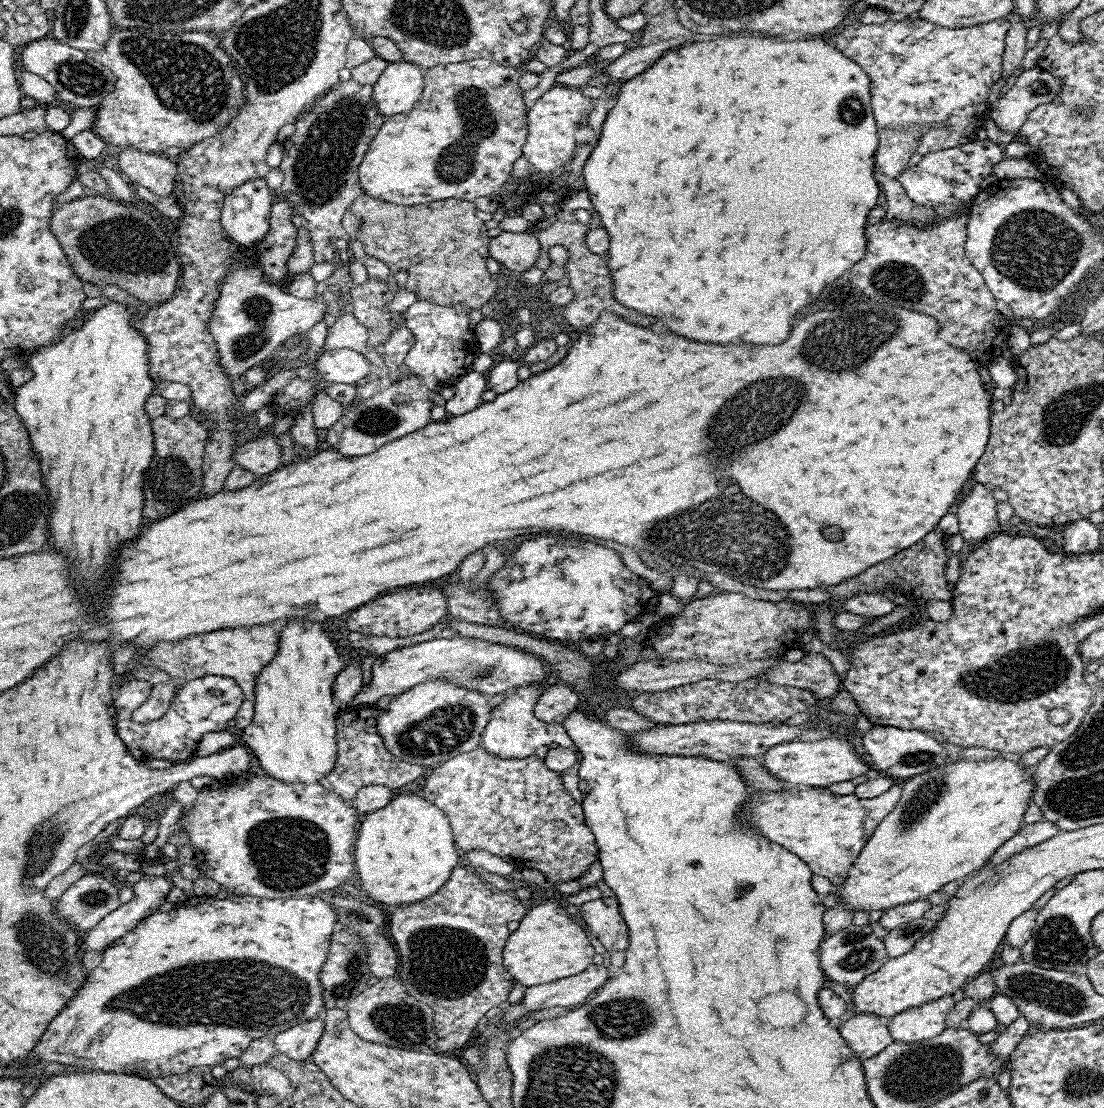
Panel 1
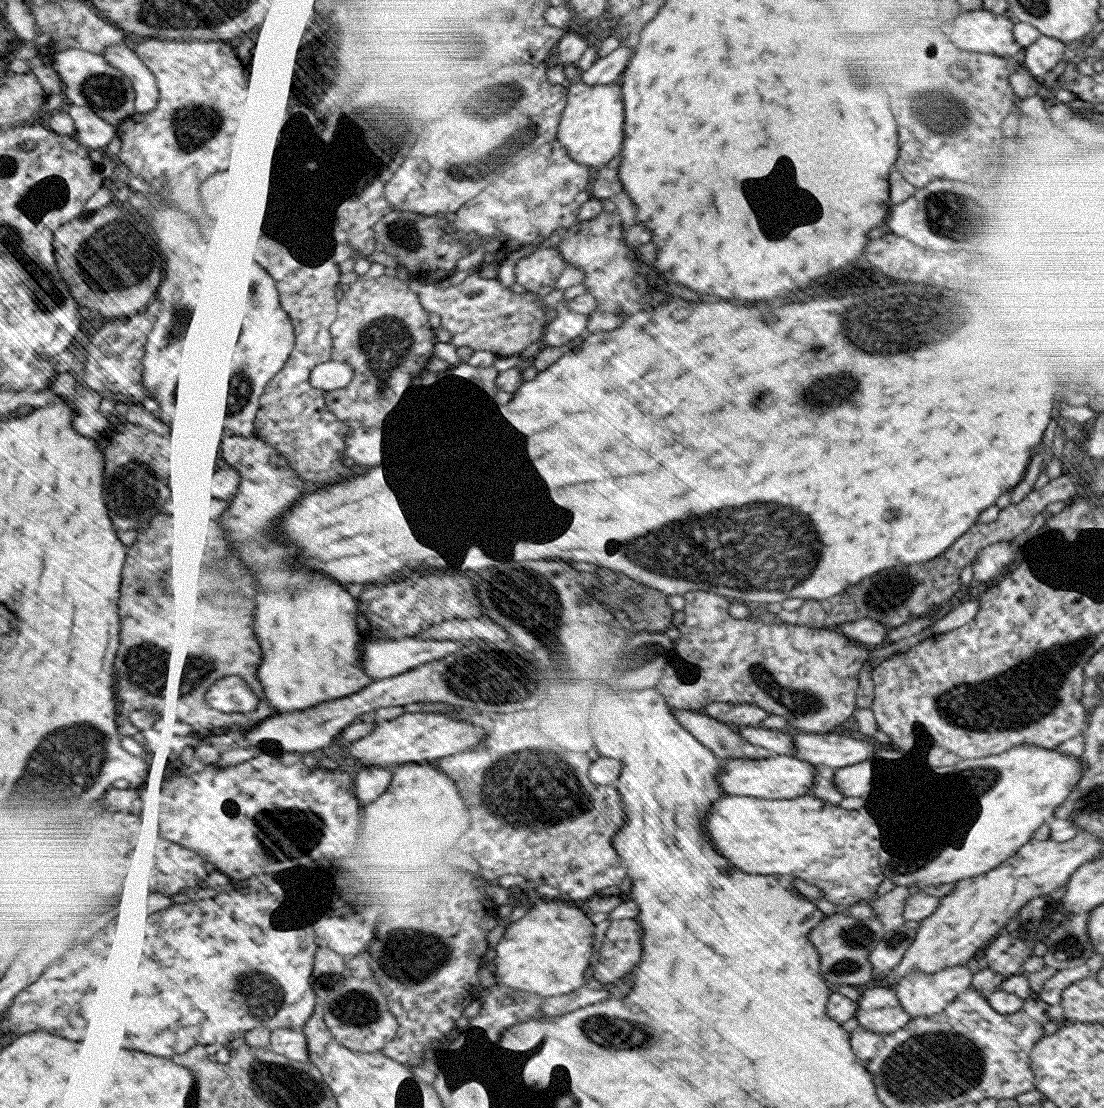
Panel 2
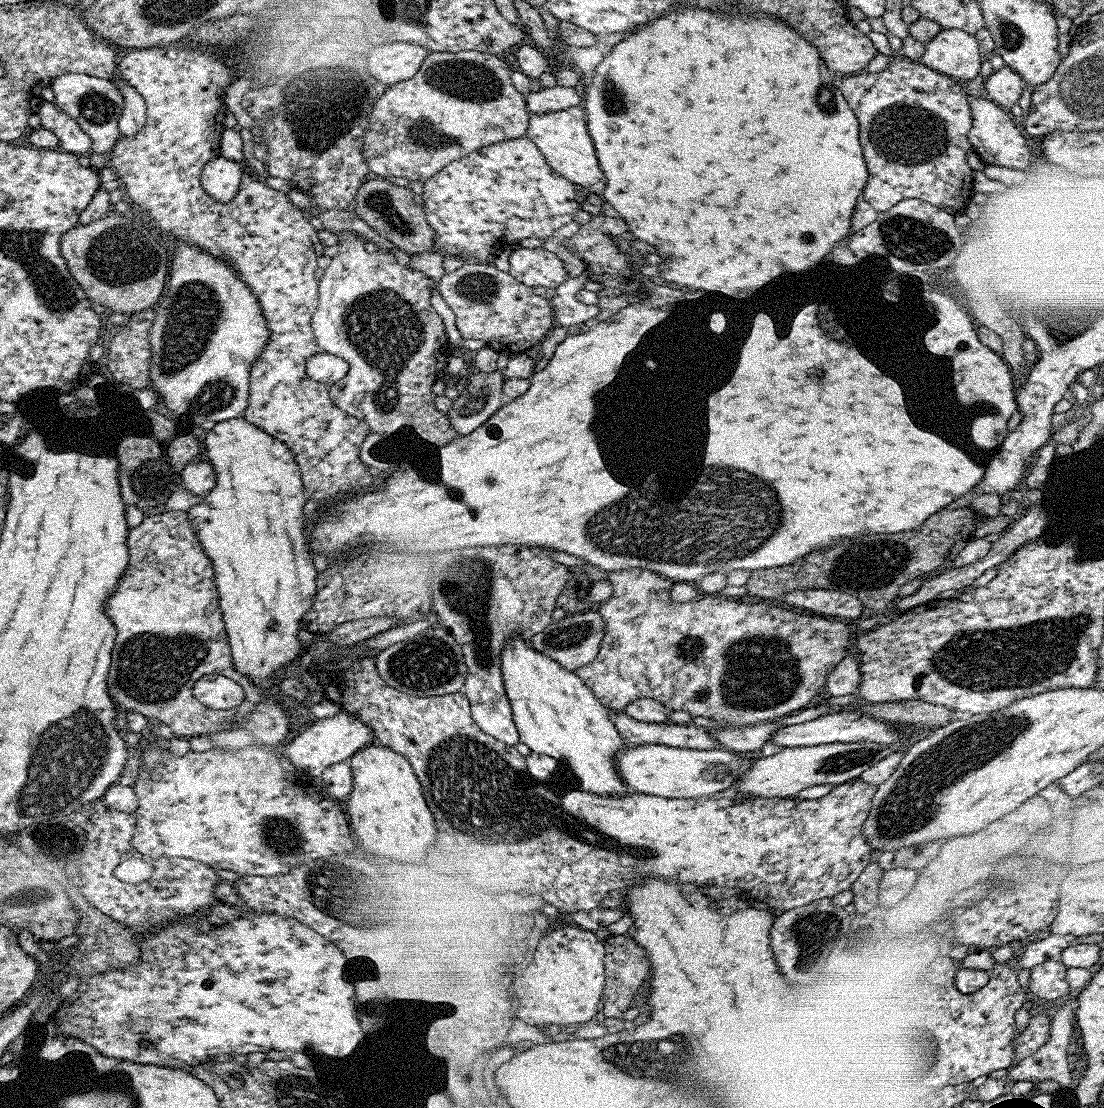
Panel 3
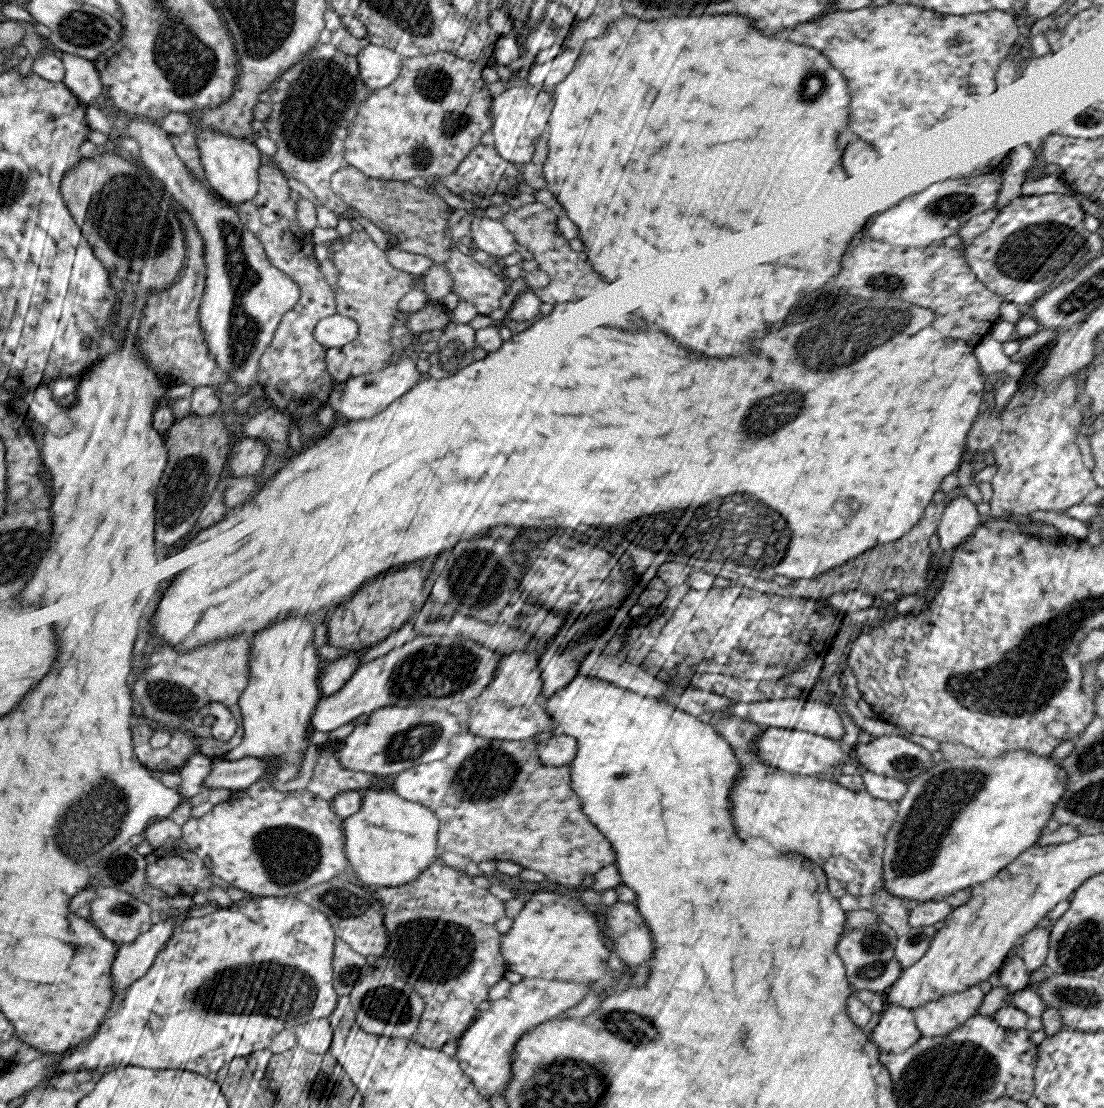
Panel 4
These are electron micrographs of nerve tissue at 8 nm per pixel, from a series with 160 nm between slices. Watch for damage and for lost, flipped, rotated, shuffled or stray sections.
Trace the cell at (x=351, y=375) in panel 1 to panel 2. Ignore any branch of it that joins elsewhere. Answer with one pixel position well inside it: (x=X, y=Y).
(x=329, y=376)

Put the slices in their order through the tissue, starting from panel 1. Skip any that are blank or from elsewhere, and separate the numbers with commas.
1, 4, 2, 3

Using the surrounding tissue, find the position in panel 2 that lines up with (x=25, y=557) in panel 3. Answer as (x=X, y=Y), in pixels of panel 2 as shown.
(x=12, y=570)

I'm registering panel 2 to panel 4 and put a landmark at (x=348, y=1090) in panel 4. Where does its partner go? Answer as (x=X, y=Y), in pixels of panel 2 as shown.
(x=320, y=1094)

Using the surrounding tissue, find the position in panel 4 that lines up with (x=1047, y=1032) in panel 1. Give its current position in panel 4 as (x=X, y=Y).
(x=1074, y=1035)

